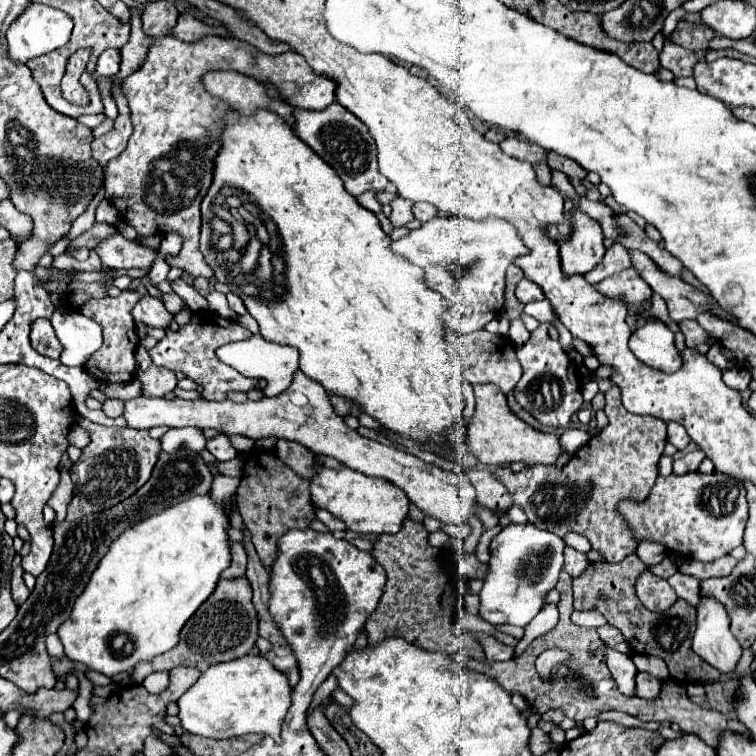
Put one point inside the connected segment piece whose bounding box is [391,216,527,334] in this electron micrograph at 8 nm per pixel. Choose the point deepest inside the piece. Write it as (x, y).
(464, 260)

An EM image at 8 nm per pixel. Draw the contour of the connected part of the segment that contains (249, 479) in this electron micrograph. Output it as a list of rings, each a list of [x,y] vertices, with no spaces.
[[[255,448],[245,460],[241,484],[237,490],[237,506],[245,526],[253,536],[251,540],[255,544],[255,550],[267,570],[277,558],[279,538],[287,530],[307,530],[309,524],[315,520],[315,506],[311,502],[309,484],[311,480],[301,478],[273,450]]]

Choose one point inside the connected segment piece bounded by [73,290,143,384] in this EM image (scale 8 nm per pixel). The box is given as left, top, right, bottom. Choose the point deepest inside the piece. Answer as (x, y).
(115, 361)

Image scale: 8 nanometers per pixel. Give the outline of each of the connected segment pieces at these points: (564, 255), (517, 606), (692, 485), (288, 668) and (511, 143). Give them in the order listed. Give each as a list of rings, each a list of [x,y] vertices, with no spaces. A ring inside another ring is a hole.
[[[571,210],[569,218],[573,234],[571,240],[561,246],[561,268],[565,276],[587,274],[603,260],[603,232],[593,218],[577,210]]]
[[[509,524],[505,526],[493,540],[491,540],[491,560],[489,560],[489,572],[485,576],[483,590],[479,594],[481,608],[479,616],[487,620],[489,624],[513,624],[525,628],[543,608],[543,596],[547,590],[555,588],[561,566],[563,566],[563,540],[547,530],[539,530],[533,524]],[[531,562],[537,562],[537,572],[525,572],[531,568]]]
[[[715,472],[657,476],[655,486],[645,500],[623,500],[617,510],[637,542],[659,542],[673,556],[695,558],[701,562],[727,556],[735,546],[739,546],[747,522],[745,488],[737,480]]]
[[[273,646],[271,652],[265,654],[265,658],[283,674],[289,678],[289,686],[293,688],[299,682],[299,664],[295,662],[295,656],[287,646]]]
[[[509,136],[507,140],[503,140],[501,144],[501,150],[517,160],[525,160],[533,166],[537,164],[547,164],[549,162],[549,150],[543,150],[541,146],[535,146],[533,142],[527,142],[527,140],[519,140],[517,136]]]

